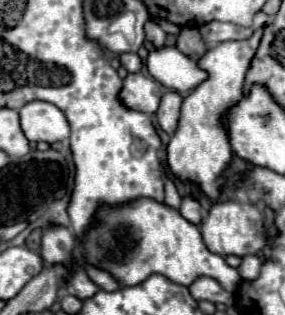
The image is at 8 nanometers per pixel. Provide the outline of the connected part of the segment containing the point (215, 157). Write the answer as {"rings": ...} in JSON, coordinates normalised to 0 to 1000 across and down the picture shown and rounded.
{"rings":[[[923,89],[895,95],[888,114],[867,127],[775,133],[712,171],[691,210],[726,229],[726,248],[649,305],[621,413],[607,419],[600,451],[586,463],[593,540],[635,571],[691,578],[733,629],[754,629],[768,616],[782,546],[811,514],[818,476],[789,406],[789,368],[853,311],[860,229],[895,178],[916,114],[923,114]]]}

